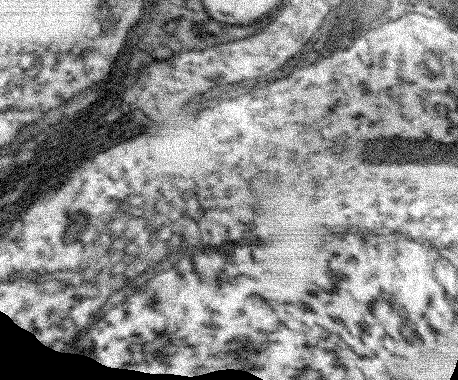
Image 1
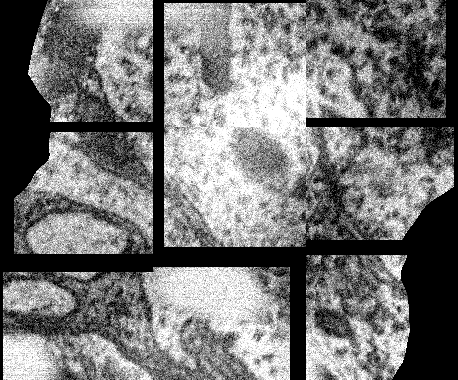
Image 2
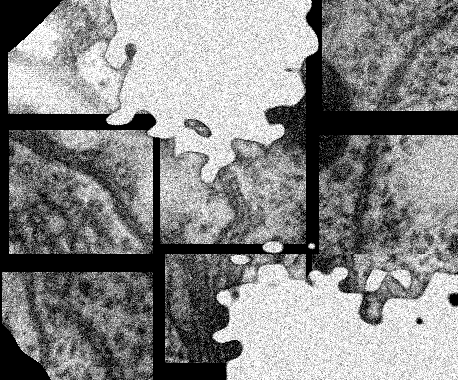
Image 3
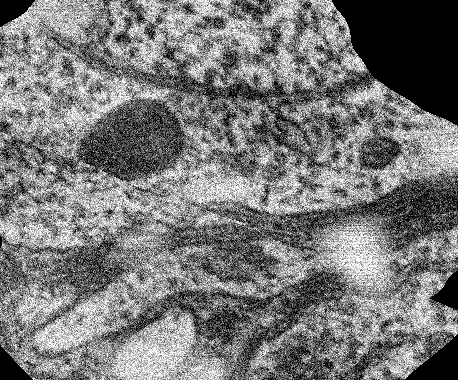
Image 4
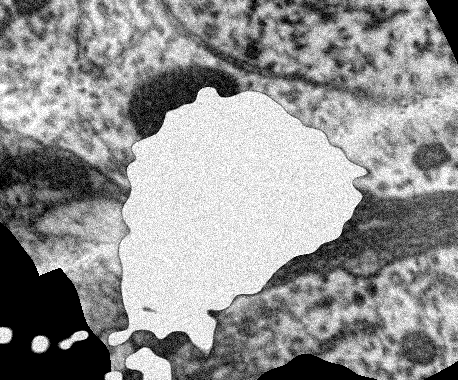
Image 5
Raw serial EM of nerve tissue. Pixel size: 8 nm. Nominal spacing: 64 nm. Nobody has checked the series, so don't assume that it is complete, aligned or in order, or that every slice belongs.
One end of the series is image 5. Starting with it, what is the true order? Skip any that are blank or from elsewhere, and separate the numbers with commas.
5, 4, 3, 2, 1

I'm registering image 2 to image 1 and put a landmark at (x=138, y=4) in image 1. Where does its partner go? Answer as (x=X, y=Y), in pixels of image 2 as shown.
(x=101, y=340)

